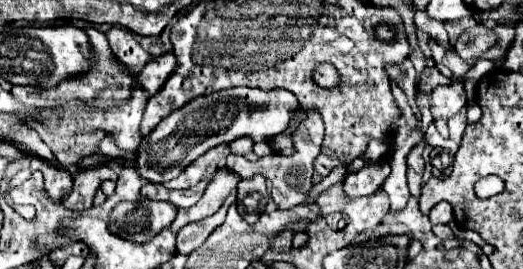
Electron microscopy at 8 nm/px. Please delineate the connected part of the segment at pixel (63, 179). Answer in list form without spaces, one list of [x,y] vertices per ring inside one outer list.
[[[18,151],[18,157],[28,157],[32,161],[32,167],[38,167],[44,173],[44,187],[52,199],[60,201],[66,195],[70,195],[70,191],[72,191],[72,177],[70,177],[68,171],[56,169],[54,165],[48,165],[44,159],[40,159],[36,155],[26,155],[22,151]]]

